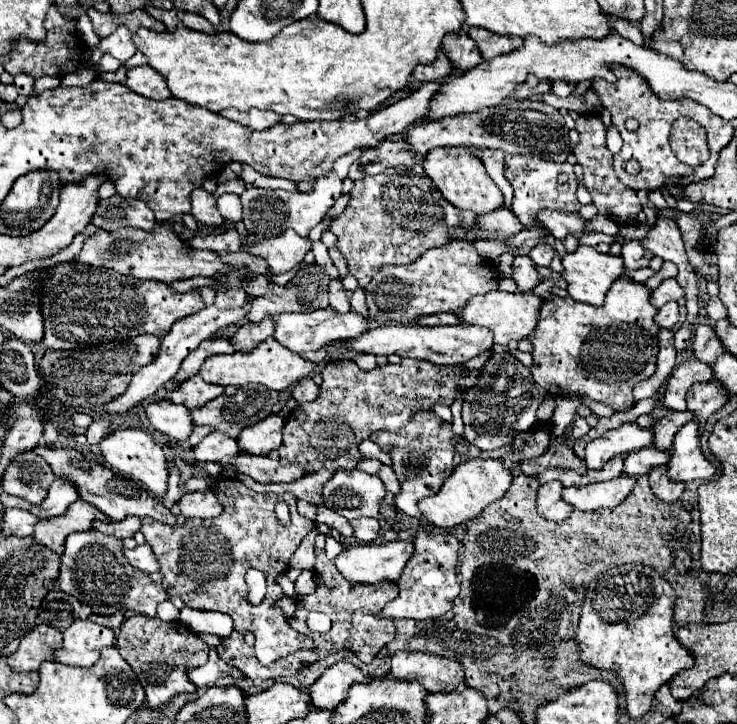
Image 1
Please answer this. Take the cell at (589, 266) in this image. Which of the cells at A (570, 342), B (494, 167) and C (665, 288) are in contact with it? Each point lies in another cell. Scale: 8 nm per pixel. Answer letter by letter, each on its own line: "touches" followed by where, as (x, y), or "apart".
A: touches (604, 297)
B: apart
C: apart

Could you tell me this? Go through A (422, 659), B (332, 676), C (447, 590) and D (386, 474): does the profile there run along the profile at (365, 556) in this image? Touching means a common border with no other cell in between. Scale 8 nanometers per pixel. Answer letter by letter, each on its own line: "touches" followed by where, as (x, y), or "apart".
A: apart
B: apart
C: touches (406, 561)
D: apart

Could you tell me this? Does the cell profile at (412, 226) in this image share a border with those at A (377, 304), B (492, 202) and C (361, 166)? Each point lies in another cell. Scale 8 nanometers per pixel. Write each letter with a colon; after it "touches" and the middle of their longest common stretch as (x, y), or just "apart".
A: touches (406, 263)
B: touches (442, 194)
C: touches (388, 168)

